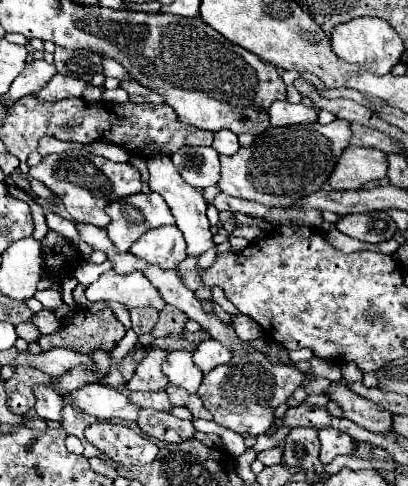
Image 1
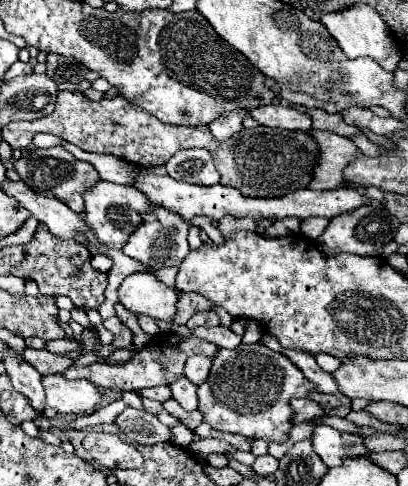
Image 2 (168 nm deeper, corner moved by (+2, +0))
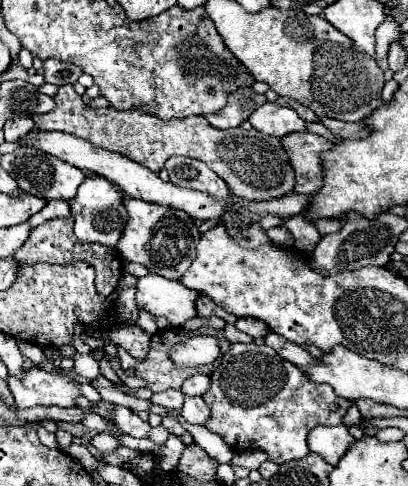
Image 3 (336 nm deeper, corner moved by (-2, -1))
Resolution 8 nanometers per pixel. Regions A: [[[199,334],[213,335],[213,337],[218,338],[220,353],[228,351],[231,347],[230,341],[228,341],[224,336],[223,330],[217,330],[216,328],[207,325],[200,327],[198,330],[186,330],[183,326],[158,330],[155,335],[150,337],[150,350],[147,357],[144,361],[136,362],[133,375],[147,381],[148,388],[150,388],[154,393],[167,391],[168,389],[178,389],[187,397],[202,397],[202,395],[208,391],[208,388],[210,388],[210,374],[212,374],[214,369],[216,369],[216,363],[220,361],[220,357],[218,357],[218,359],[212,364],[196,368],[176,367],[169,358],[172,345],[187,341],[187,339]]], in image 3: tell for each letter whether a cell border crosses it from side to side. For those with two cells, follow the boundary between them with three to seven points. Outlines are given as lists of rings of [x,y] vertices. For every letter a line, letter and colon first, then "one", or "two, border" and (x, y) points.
A: two, border (209, 376), (201, 372), (194, 373), (179, 389)

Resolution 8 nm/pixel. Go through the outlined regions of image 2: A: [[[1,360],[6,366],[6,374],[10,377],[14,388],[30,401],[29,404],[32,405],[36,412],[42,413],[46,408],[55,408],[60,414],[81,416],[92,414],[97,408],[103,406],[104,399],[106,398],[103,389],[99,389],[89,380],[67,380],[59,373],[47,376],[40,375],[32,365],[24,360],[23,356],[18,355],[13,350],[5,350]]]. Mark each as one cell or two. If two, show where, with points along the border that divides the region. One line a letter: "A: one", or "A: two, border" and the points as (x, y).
A: two, border (43, 376), (41, 383), (44, 388), (44, 401), (47, 407)

